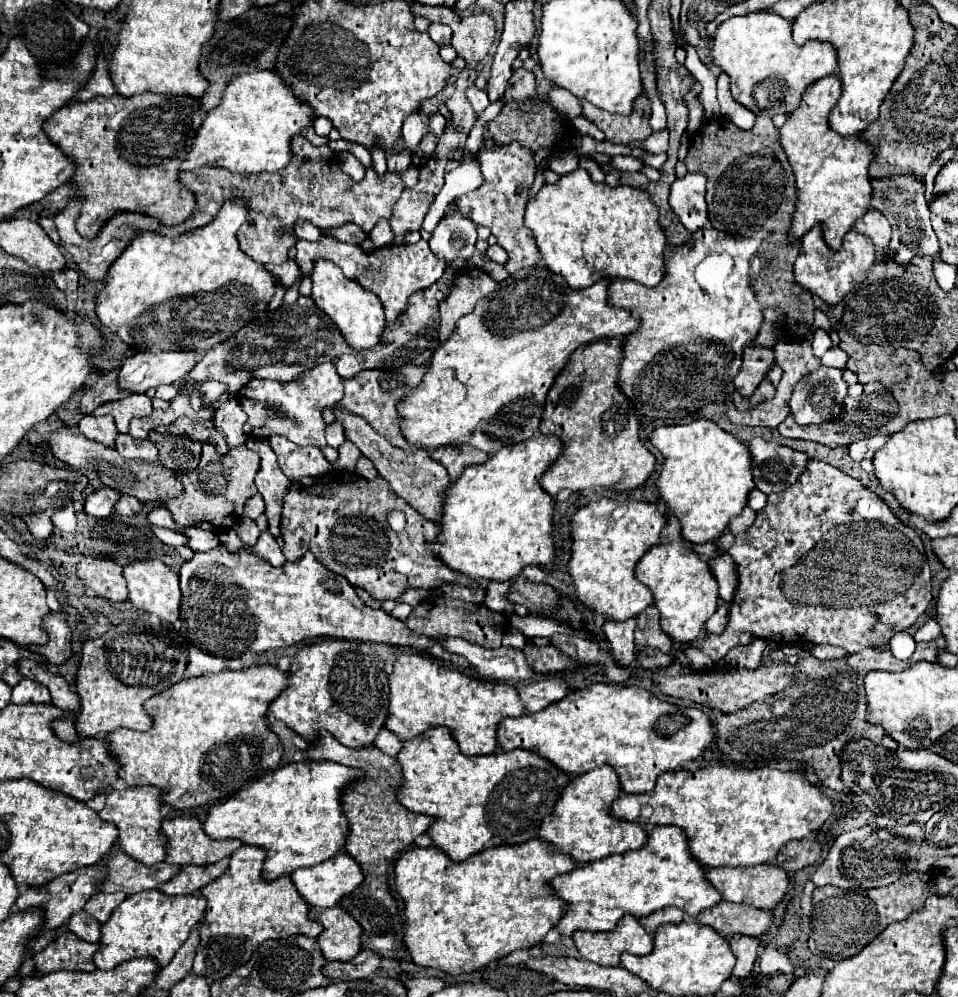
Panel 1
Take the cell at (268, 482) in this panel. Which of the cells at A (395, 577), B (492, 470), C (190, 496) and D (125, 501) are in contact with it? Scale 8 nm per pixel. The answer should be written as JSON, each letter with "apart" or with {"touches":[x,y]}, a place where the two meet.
{"A":{"touches":[282,510]},"B":"apart","C":{"touches":[258,466]},"D":"apart"}

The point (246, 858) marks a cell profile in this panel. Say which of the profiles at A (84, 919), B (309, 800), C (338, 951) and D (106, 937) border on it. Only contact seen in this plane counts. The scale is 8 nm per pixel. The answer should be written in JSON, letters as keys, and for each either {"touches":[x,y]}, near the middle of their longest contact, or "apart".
{"A":"apart","B":{"touches":[262,863]},"C":{"touches":[314,921]},"D":{"touches":[205,906]}}

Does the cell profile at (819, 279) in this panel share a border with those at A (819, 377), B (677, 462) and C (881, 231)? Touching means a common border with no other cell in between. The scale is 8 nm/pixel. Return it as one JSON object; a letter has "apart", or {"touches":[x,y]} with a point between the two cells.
{"A":"apart","B":"apart","C":{"touches":[867,237]}}

